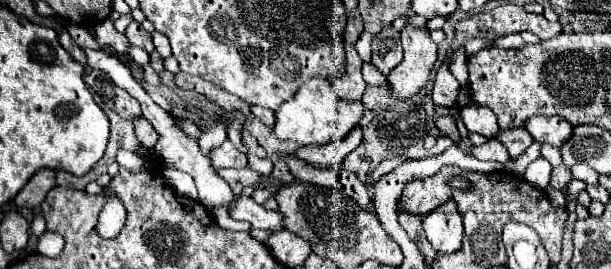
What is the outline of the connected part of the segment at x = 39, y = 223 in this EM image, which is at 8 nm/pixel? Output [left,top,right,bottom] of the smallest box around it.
[31,213,47,237]

